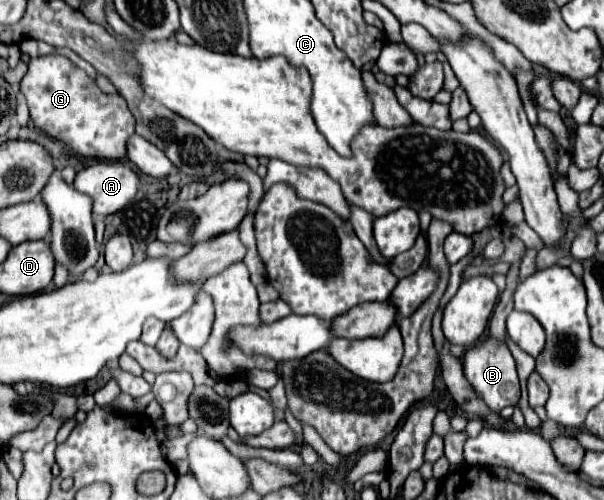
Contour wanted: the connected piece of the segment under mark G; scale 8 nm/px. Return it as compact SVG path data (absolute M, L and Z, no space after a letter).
M45 55L29 59L29 71L21 79L21 91L27 99L35 127L71 145L85 157L125 157L127 137L135 131L135 119L127 109L125 99L121 95L105 95L87 73L77 69L67 57Z

